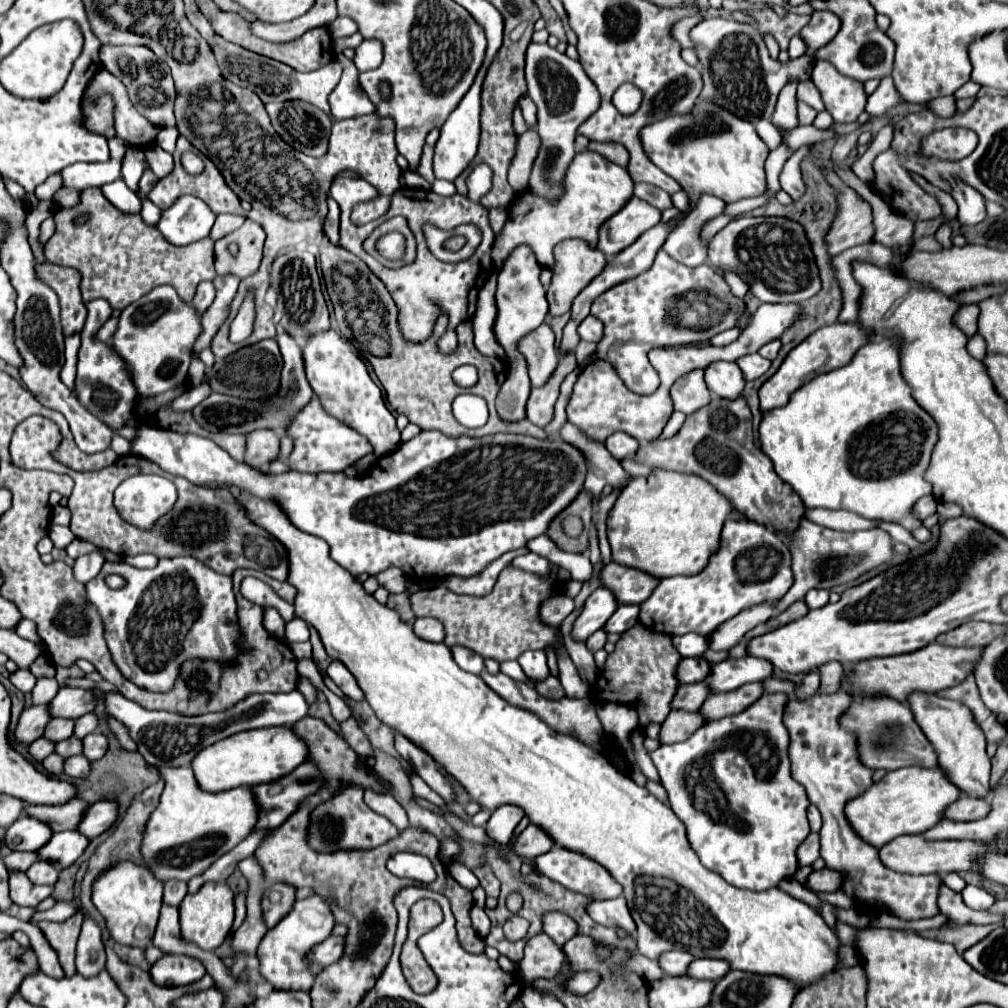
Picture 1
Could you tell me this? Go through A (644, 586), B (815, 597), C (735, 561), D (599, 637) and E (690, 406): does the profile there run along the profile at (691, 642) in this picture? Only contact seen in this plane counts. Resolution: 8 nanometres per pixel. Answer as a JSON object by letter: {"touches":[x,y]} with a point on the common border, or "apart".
{"A":"apart","B":"apart","C":{"touches":[690,632]},"D":"apart","E":"apart"}

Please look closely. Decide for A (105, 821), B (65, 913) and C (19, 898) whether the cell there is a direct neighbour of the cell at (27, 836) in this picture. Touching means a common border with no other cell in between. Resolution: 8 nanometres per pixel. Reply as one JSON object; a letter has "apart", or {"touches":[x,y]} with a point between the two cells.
{"A":"apart","B":"apart","C":"apart"}

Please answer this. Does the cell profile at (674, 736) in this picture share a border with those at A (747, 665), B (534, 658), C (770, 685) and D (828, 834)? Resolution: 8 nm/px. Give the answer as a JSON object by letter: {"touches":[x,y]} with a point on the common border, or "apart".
{"A":"apart","B":"apart","C":"apart","D":"apart"}

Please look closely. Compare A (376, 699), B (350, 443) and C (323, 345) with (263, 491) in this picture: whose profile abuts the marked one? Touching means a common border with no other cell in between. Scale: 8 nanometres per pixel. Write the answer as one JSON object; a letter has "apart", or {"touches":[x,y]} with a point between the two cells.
{"A":{"touches":[289,520]},"B":{"touches":[316,472]},"C":{"touches":[390,452]}}

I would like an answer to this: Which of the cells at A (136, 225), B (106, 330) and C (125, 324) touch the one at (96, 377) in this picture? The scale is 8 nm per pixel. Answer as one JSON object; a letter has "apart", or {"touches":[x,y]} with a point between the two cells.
{"A":{"touches":[86,308]},"B":{"touches":[97,332]},"C":{"touches":[127,366]}}

